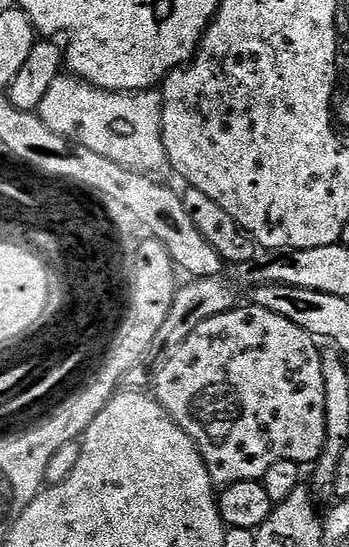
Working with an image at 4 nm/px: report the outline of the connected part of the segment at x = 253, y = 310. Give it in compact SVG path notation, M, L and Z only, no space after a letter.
M238 306L229 312L215 314L215 318L207 318L207 322L203 322L203 326L195 326L195 330L191 330L189 337L183 342L183 346L179 346L179 350L175 350L175 354L171 354L167 366L163 366L157 371L155 383L155 395L158 402L165 407L172 420L195 442L195 446L201 451L201 457L207 466L209 477L213 480L214 485L221 488L229 488L235 482L244 480L264 481L267 470L271 470L271 466L275 466L275 462L280 460L290 460L302 466L312 465L321 457L321 451L325 445L322 349L320 347L313 348L314 337L310 336L307 330L295 326L295 322L291 322L279 314L271 314L271 310L263 310L256 306L248 307Z

